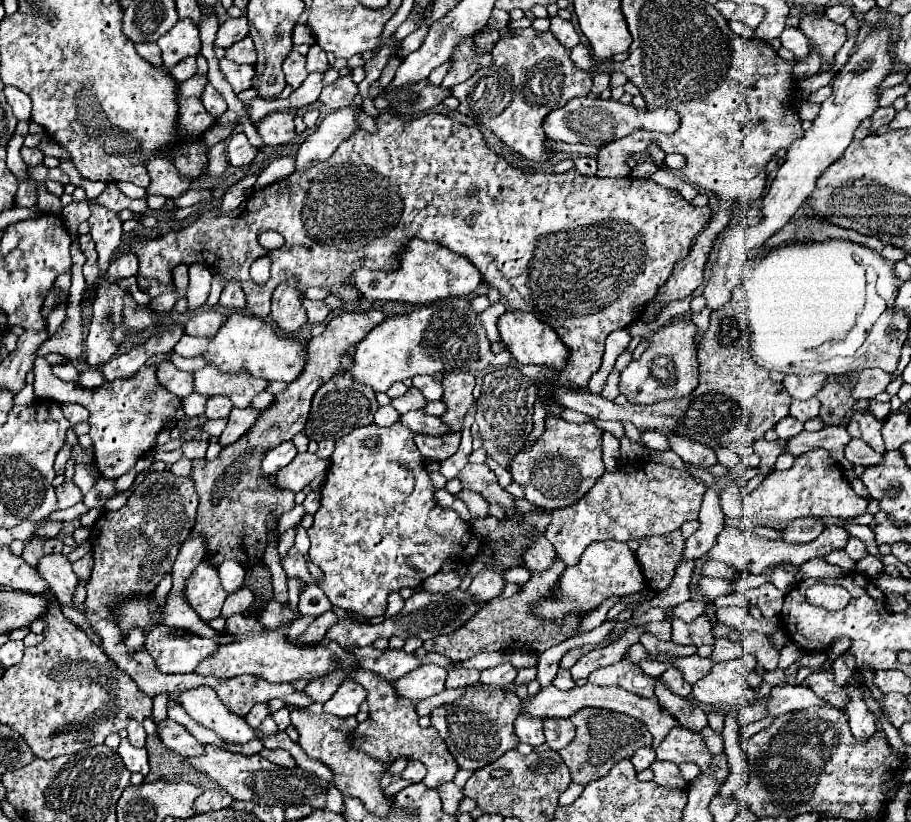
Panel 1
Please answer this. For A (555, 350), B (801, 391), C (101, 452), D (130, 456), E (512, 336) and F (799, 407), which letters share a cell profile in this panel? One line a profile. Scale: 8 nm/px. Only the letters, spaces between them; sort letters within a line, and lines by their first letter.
A E
B
C D
F

